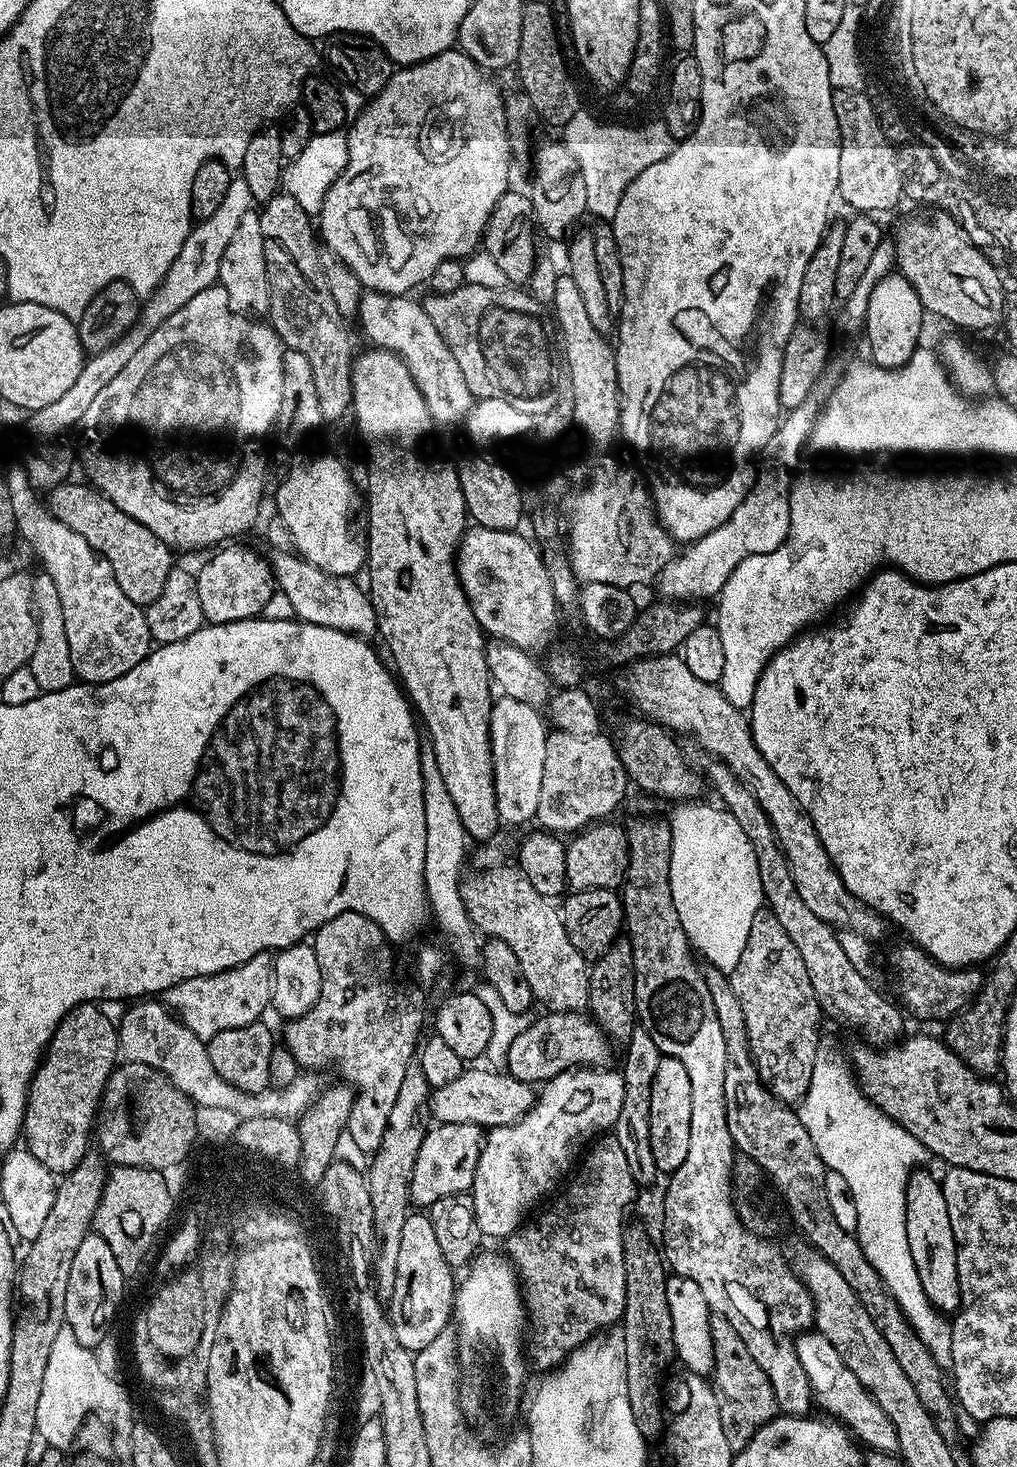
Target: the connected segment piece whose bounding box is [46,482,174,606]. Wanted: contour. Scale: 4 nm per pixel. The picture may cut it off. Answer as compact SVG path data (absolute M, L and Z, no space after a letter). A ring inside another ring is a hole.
M63 482L52 488L46 496L46 507L58 522L70 526L74 534L82 534L86 542L114 570L114 578L118 586L122 586L122 594L130 598L130 602L147 606L162 594L162 586L166 586L166 578L174 567L173 549L163 544L160 539L134 518L128 517L122 510L107 499L96 488L84 484Z

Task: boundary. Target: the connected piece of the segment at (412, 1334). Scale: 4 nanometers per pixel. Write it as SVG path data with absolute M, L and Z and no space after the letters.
M413 1211L406 1218L402 1226L402 1242L399 1246L397 1277L394 1283L393 1296L390 1301L390 1317L398 1341L410 1353L418 1353L426 1350L438 1334L442 1334L450 1324L454 1316L454 1305L456 1303L457 1281L454 1279L454 1269L448 1265L446 1258L442 1258L442 1249L438 1247L438 1238L434 1235L434 1226L430 1218L423 1211Z

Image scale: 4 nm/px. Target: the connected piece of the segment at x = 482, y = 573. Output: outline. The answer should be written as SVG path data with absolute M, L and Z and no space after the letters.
M479 526L469 527L460 537L460 547L456 549L456 573L460 575L460 585L474 610L474 618L478 618L481 628L491 639L505 640L524 652L539 654L553 643L551 640L556 630L558 605L541 549L531 539L528 541L519 534L516 530L507 532Z

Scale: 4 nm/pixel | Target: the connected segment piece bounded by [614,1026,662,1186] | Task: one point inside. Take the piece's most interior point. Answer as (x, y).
(641, 1057)

